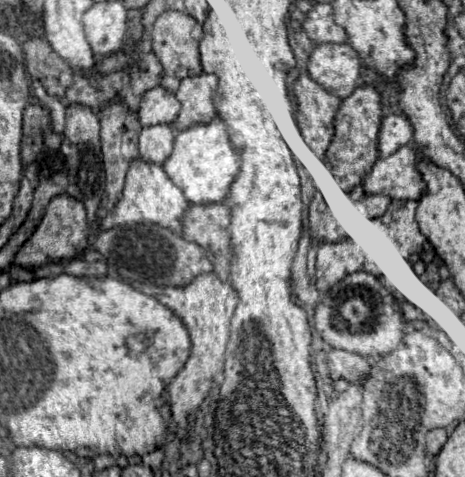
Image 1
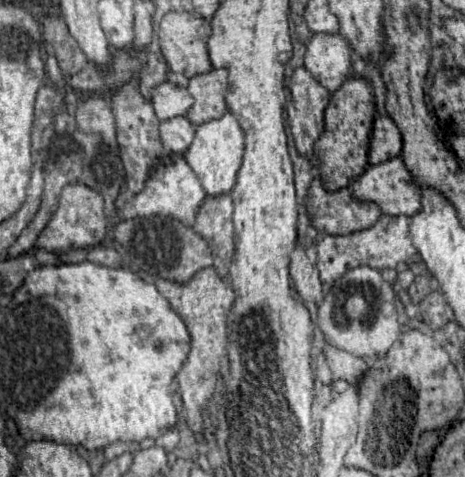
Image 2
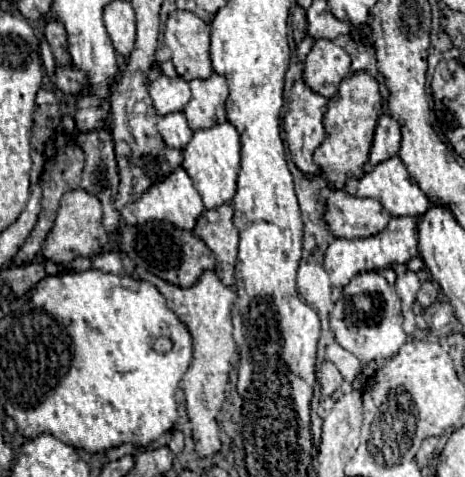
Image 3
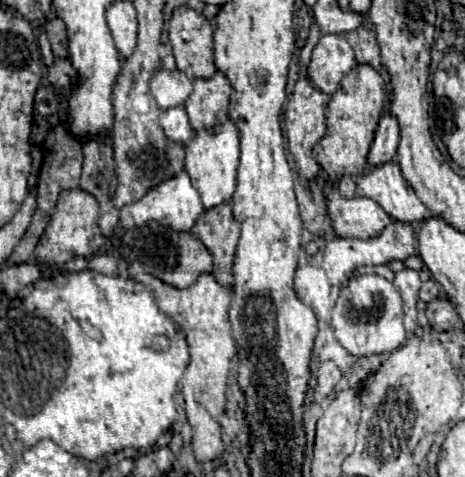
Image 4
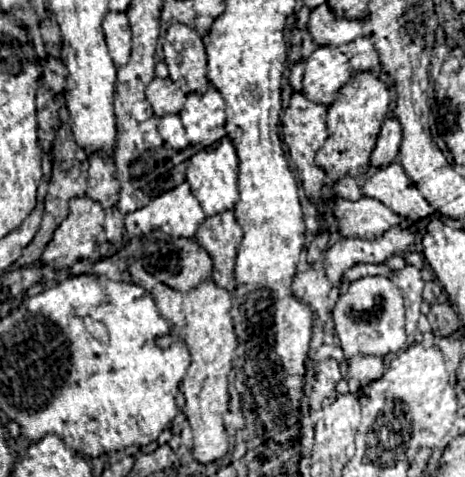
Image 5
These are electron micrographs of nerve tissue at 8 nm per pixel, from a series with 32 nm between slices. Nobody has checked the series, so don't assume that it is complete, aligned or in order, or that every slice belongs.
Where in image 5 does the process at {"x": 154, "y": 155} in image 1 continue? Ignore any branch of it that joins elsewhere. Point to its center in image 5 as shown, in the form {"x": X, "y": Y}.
{"x": 170, "y": 128}

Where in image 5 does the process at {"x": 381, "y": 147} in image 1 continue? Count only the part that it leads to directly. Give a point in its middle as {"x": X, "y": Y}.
{"x": 388, "y": 147}

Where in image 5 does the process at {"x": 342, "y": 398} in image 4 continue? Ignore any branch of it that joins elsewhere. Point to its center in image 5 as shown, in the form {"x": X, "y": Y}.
{"x": 334, "y": 437}

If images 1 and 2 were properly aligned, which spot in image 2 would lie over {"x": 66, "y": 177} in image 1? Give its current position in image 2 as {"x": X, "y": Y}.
{"x": 78, "y": 164}

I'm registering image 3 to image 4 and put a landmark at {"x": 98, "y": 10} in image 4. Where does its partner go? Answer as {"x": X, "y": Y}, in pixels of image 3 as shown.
{"x": 97, "y": 14}

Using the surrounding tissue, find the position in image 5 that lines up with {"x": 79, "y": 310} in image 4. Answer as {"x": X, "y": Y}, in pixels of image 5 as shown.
{"x": 82, "y": 309}

